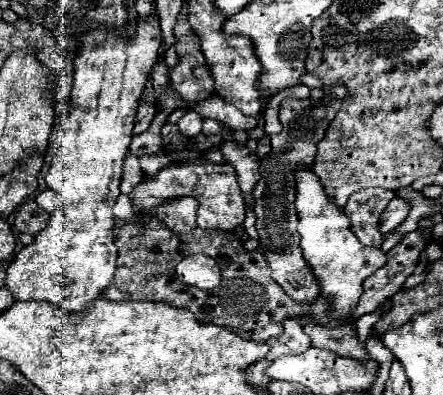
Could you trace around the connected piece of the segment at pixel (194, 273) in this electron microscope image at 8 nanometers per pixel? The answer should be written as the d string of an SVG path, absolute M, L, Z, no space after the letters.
M193 254L177 264L177 276L183 284L195 288L215 288L221 282L221 268L205 254Z

